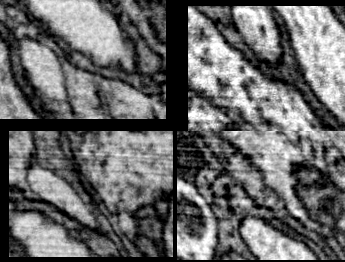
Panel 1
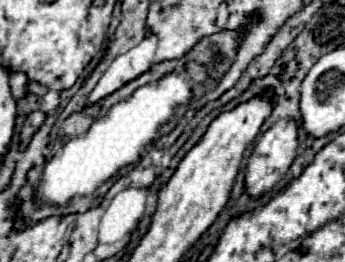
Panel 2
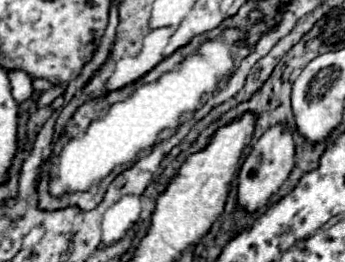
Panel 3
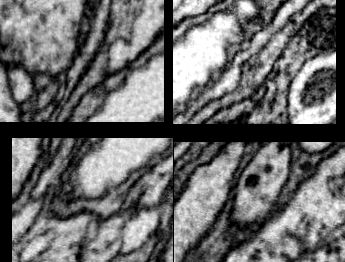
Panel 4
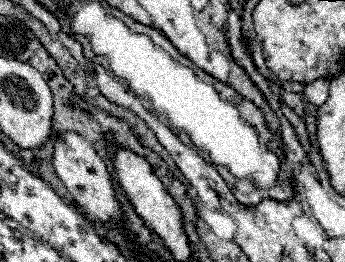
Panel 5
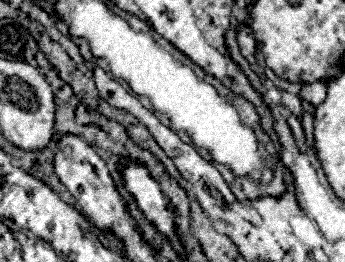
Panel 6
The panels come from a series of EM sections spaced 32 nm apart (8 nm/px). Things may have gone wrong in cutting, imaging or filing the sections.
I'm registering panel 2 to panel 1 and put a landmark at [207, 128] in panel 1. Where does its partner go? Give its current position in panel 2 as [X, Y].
[322, 252]

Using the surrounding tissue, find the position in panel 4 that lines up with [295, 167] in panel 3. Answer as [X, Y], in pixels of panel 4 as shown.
[291, 173]

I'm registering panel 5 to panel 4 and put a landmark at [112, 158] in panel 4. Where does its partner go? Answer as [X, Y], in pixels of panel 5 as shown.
[245, 154]

